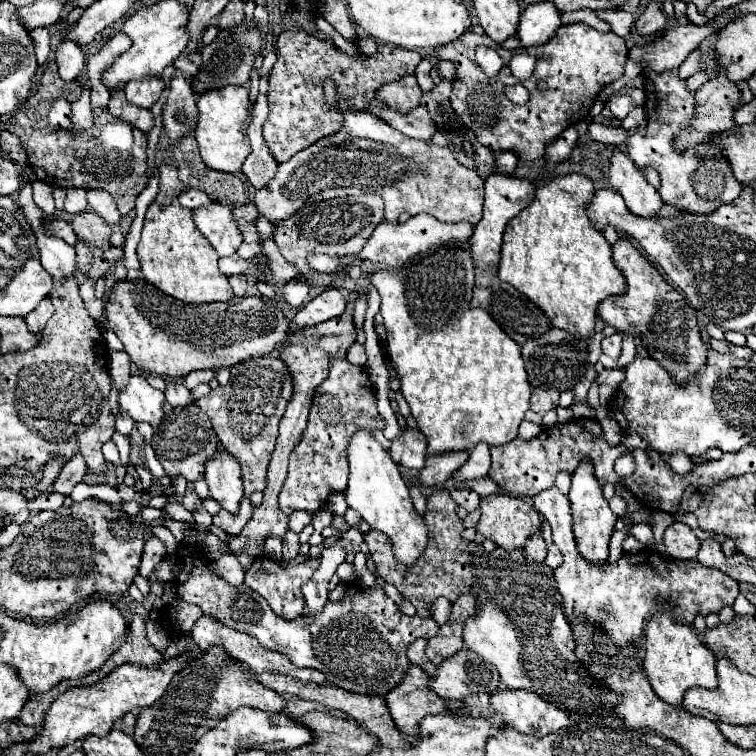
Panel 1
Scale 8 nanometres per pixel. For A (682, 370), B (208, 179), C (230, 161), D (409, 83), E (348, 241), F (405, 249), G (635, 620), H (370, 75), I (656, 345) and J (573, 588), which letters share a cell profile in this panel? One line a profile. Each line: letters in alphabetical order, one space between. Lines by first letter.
A I
B
C
D
E
F
G J
H

